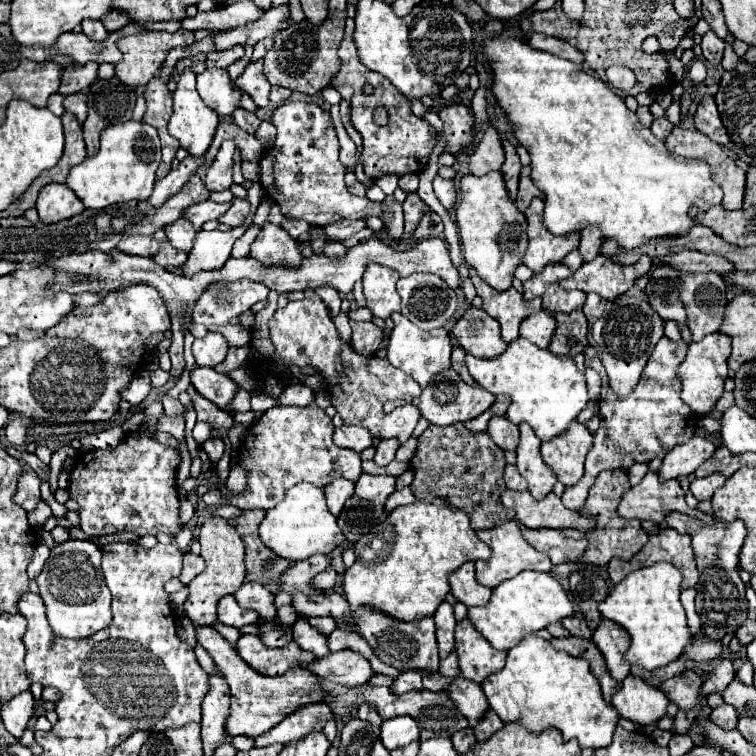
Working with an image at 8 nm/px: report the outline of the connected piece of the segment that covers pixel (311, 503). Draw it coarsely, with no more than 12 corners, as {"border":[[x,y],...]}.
{"border":[[323,488],[287,490],[259,536],[277,556],[307,560],[345,540]]}

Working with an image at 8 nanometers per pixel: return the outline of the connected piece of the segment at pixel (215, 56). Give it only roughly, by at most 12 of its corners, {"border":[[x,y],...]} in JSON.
{"border":[[243,46],[207,54],[207,66],[227,68],[245,54]]}

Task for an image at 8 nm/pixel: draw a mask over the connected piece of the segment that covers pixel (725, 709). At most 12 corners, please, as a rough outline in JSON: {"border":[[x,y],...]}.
{"border":[[721,704],[711,710],[709,718],[725,730],[737,726],[733,706]]}

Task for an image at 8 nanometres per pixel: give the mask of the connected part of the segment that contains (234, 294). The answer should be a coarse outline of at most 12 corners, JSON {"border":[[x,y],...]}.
{"border":[[251,280],[209,286],[193,306],[199,324],[227,324],[269,288]]}

